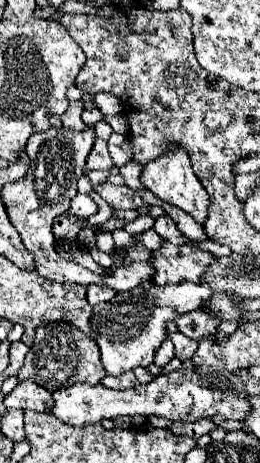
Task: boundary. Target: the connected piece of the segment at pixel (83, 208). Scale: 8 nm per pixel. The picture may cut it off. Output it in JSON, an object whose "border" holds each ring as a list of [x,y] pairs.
{"border":[[[78,192],[71,201],[70,211],[66,211],[66,213],[60,215],[60,217],[75,215],[88,219],[97,212],[97,209],[96,203],[89,197],[89,195],[82,195],[82,193]]]}

